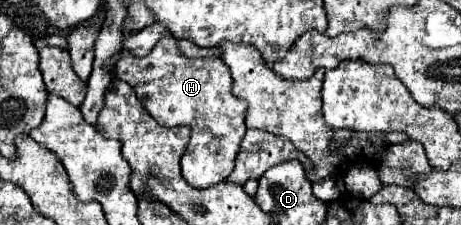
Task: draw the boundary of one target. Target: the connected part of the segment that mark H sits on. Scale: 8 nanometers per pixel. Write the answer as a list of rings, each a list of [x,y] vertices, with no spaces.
[[[164,37],[160,39],[160,43],[152,49],[150,55],[138,59],[134,55],[130,55],[128,51],[120,51],[120,61],[116,63],[114,69],[116,77],[120,81],[126,81],[136,97],[140,99],[140,103],[144,105],[144,109],[160,123],[166,127],[178,127],[178,125],[188,125],[192,129],[192,137],[188,143],[186,153],[182,155],[182,175],[188,181],[188,185],[192,187],[212,187],[220,181],[224,181],[230,171],[234,169],[234,159],[238,155],[238,147],[240,141],[246,133],[246,109],[248,103],[240,101],[232,95],[232,77],[230,77],[230,69],[222,59],[188,59],[180,53],[178,49],[178,41],[172,37]]]

